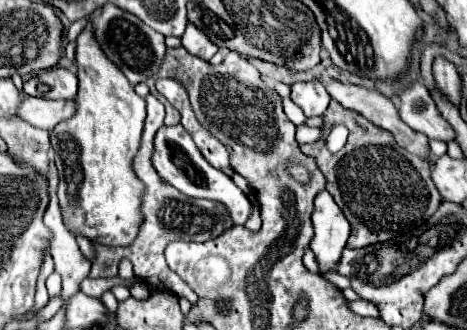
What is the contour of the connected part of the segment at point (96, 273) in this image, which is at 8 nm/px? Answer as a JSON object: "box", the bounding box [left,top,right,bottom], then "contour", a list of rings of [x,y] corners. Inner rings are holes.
{"box":[90,94,232,304],"contour":[[[152,94],[146,96],[146,122],[144,122],[144,134],[142,134],[142,144],[140,150],[134,158],[134,172],[136,176],[144,182],[144,194],[142,194],[142,224],[138,230],[138,236],[134,238],[134,242],[130,246],[118,246],[118,248],[110,248],[110,246],[102,246],[98,242],[92,242],[94,248],[94,258],[92,258],[92,270],[90,270],[90,278],[116,278],[116,270],[120,260],[128,258],[134,266],[134,274],[136,278],[140,278],[140,282],[144,282],[146,286],[150,286],[152,290],[160,290],[160,292],[172,292],[178,298],[186,298],[192,304],[196,304],[198,296],[194,294],[194,290],[176,274],[168,268],[166,260],[164,260],[164,248],[174,242],[174,240],[186,240],[186,242],[206,242],[212,240],[216,236],[220,236],[224,230],[228,230],[232,226],[232,220],[226,212],[226,208],[218,202],[210,202],[210,200],[194,200],[190,196],[184,196],[182,192],[178,192],[174,186],[166,184],[160,176],[156,176],[154,166],[150,162],[150,154],[152,154],[152,140],[154,134],[158,132],[158,128],[164,126],[164,106],[158,98],[154,98]]]}

